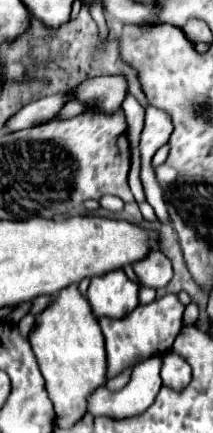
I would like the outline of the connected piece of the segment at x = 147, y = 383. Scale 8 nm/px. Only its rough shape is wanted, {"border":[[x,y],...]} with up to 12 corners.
{"border":[[162,359],[138,363],[124,389],[104,385],[88,397],[88,411],[110,417],[144,413],[156,399]]}

